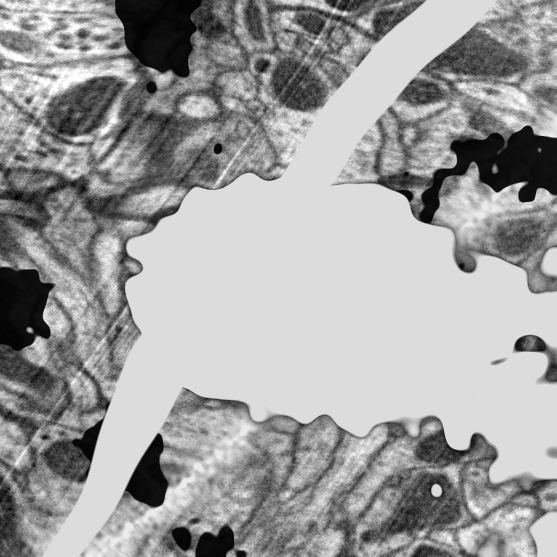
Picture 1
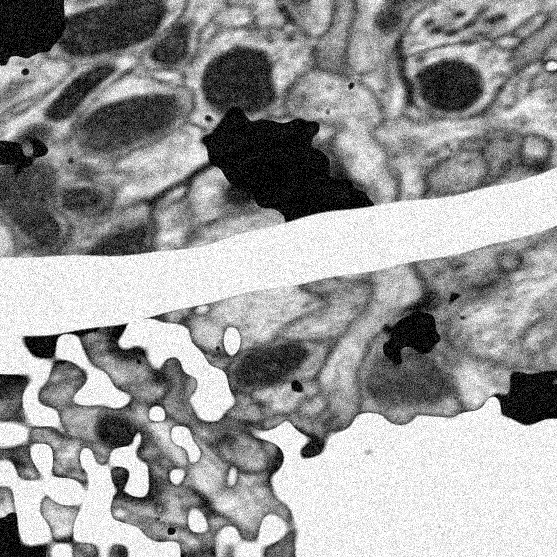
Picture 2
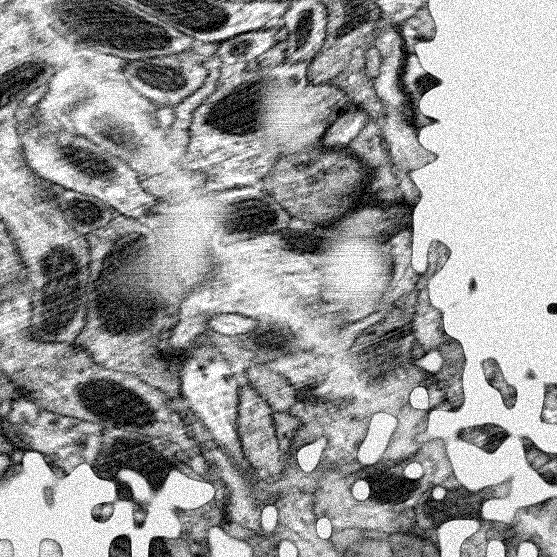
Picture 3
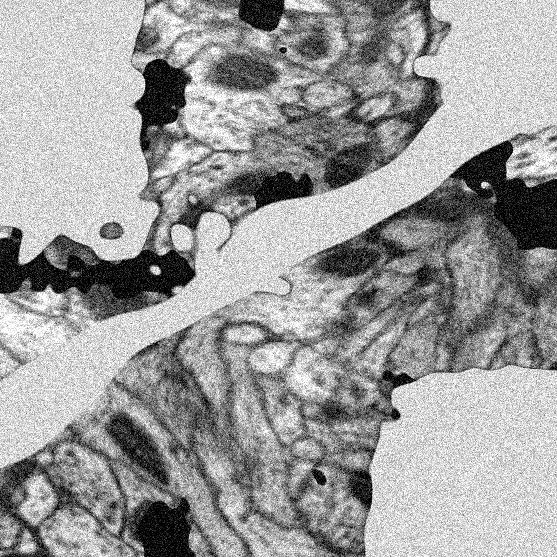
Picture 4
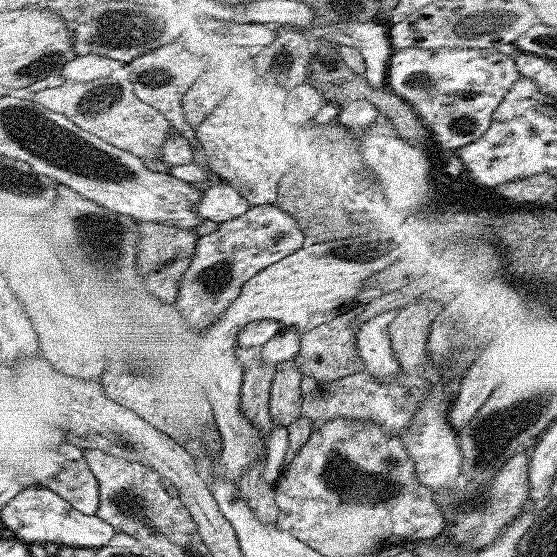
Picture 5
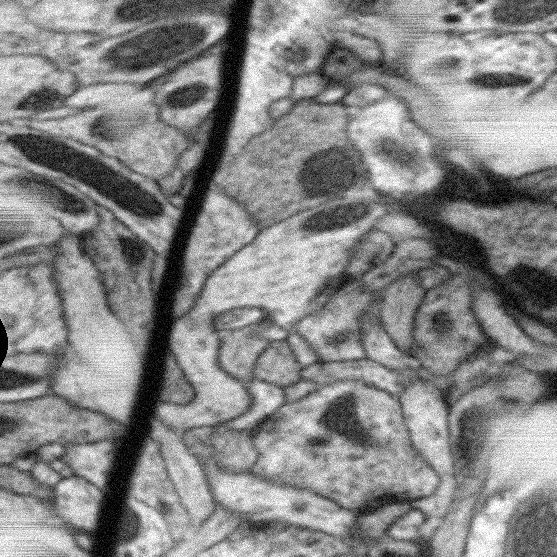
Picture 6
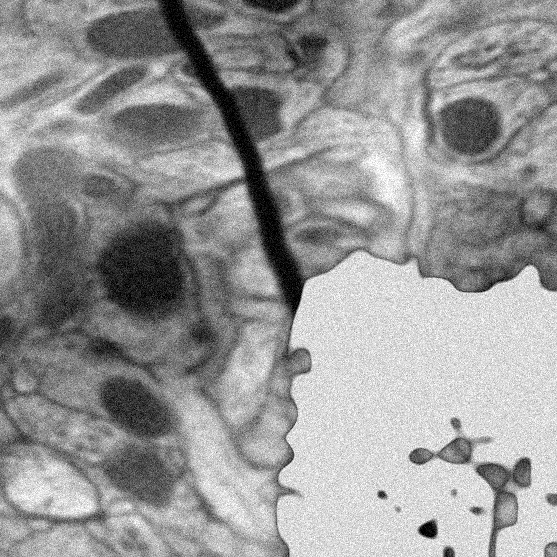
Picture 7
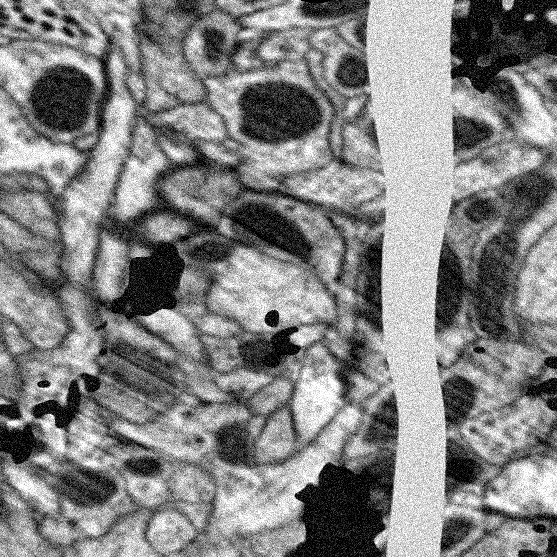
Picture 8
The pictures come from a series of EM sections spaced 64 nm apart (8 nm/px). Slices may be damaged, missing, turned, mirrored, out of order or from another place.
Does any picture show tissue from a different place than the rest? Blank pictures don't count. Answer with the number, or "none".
none

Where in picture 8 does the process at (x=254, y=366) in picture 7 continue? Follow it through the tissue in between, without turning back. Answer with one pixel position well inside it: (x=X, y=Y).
(x=317, y=392)

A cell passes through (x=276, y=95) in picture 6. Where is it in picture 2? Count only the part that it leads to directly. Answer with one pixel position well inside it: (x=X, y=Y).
(x=240, y=75)

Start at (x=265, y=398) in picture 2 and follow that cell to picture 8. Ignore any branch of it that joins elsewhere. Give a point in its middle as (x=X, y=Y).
(x=242, y=384)

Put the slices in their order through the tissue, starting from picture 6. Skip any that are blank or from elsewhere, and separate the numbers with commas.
6, 5, 4, 1, 3, 8, 7, 2

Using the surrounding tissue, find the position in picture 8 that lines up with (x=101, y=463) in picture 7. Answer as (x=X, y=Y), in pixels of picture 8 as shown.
(x=481, y=460)

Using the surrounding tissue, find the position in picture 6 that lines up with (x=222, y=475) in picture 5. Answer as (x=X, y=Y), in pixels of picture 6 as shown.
(x=189, y=418)

